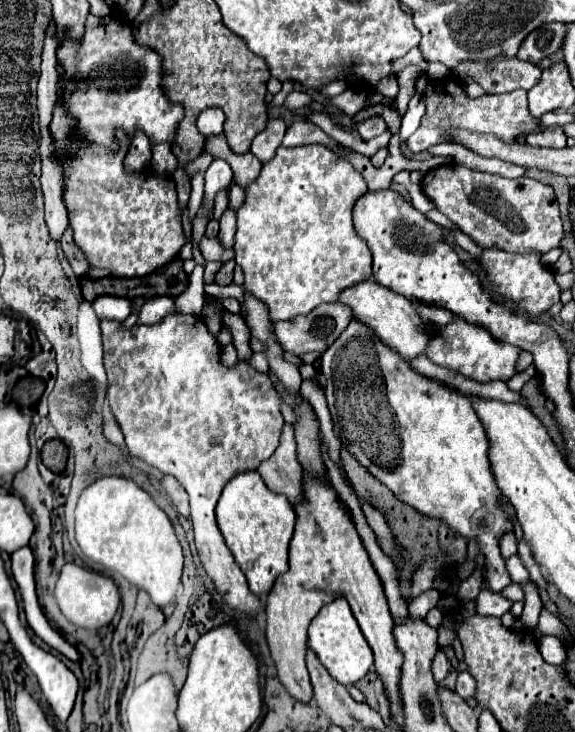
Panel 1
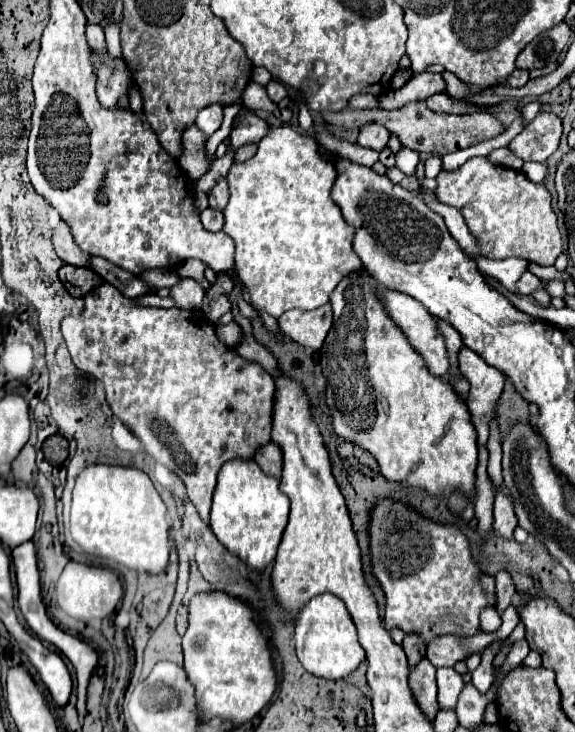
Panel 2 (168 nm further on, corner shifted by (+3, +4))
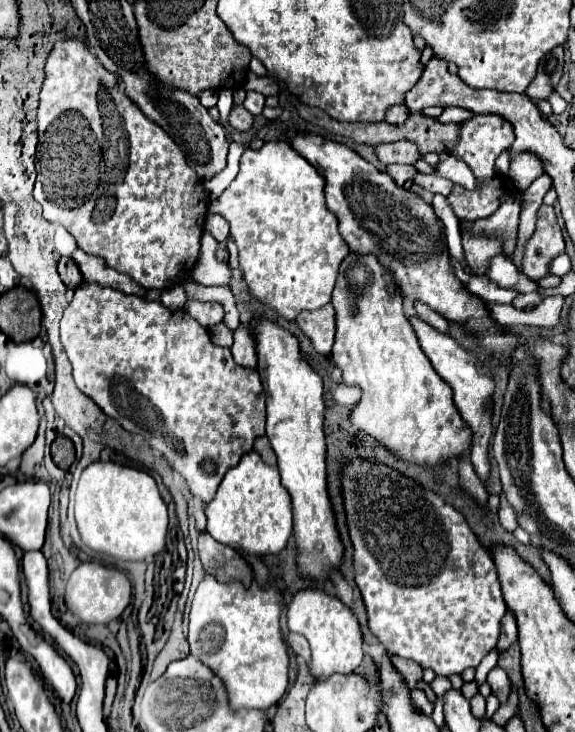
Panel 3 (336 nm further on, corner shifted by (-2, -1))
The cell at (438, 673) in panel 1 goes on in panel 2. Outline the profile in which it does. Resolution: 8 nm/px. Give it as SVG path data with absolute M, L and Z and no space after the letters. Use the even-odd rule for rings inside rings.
M438 668L436 680L438 680L440 710L456 710L458 696L460 696L460 692L464 688L462 676L454 668Z

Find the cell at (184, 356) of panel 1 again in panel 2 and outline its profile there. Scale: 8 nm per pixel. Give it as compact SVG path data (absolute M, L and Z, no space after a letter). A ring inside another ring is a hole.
M104 282L100 284L98 288L90 290L84 298L84 308L78 316L64 316L62 322L60 322L60 330L62 330L62 336L66 340L66 346L68 346L68 352L72 356L72 362L78 370L90 374L92 378L100 380L102 386L104 386L104 394L106 394L106 402L108 406L112 408L112 412L138 436L138 440L144 444L146 452L156 460L156 462L162 462L164 466L168 466L174 474L178 474L178 478L182 478L182 482L186 484L186 490L188 490L188 496L192 500L192 504L196 506L200 518L204 522L208 522L208 516L210 516L210 504L212 504L212 492L214 492L214 486L216 486L216 474L218 470L222 468L224 462L228 460L234 460L234 458L252 458L256 448L262 446L262 444L268 444L270 442L270 424L272 424L272 404L274 404L274 380L272 376L256 362L248 362L244 360L242 356L238 356L234 350L230 350L228 346L224 346L218 338L216 338L216 332L210 324L206 324L208 320L198 312L198 310L184 310L184 308L170 308L170 310L164 310L164 308L152 308L152 306L142 306L138 304L136 300L130 300L130 298L124 298L112 284Z

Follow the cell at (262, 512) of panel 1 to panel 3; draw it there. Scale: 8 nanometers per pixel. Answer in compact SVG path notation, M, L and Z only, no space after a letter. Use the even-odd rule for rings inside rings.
M255 451L243 455L239 465L225 473L215 499L205 507L205 515L207 531L213 539L255 557L279 553L291 537L293 527L291 497L281 483L281 475L277 467L265 465Z

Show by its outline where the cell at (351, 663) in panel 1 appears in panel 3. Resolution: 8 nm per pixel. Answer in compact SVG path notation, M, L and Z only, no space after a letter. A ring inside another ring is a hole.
M319 589L299 591L287 609L287 627L293 633L303 635L311 645L311 665L309 671L317 679L331 677L333 673L349 675L363 661L363 639L357 617L345 607L335 595L329 595Z

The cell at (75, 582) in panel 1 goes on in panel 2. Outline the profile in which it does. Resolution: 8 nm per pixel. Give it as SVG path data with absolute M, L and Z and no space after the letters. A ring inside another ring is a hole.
M68 562L62 576L58 578L56 594L58 594L58 606L66 614L70 614L72 618L78 618L78 620L96 620L98 618L98 620L102 620L114 612L124 590L122 590L122 582L118 580L118 576L112 570L94 568L94 566L86 566L80 562Z

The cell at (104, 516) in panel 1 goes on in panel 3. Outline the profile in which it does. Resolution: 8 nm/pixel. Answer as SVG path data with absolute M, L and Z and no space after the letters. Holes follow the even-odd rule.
M95 461L81 473L75 493L75 519L81 541L97 551L123 561L147 561L165 551L169 515L157 483L145 471L111 461Z

